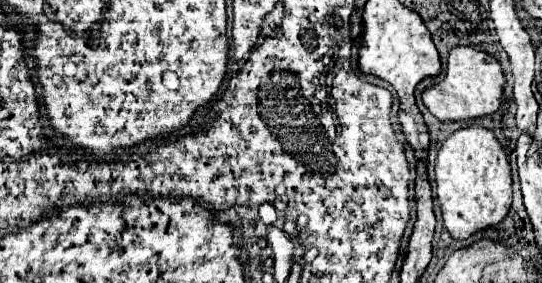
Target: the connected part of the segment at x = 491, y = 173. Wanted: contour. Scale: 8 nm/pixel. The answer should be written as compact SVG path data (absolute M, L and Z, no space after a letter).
M468 126L454 132L436 158L436 192L442 206L444 228L456 240L500 224L512 204L512 174L506 152L484 126Z

